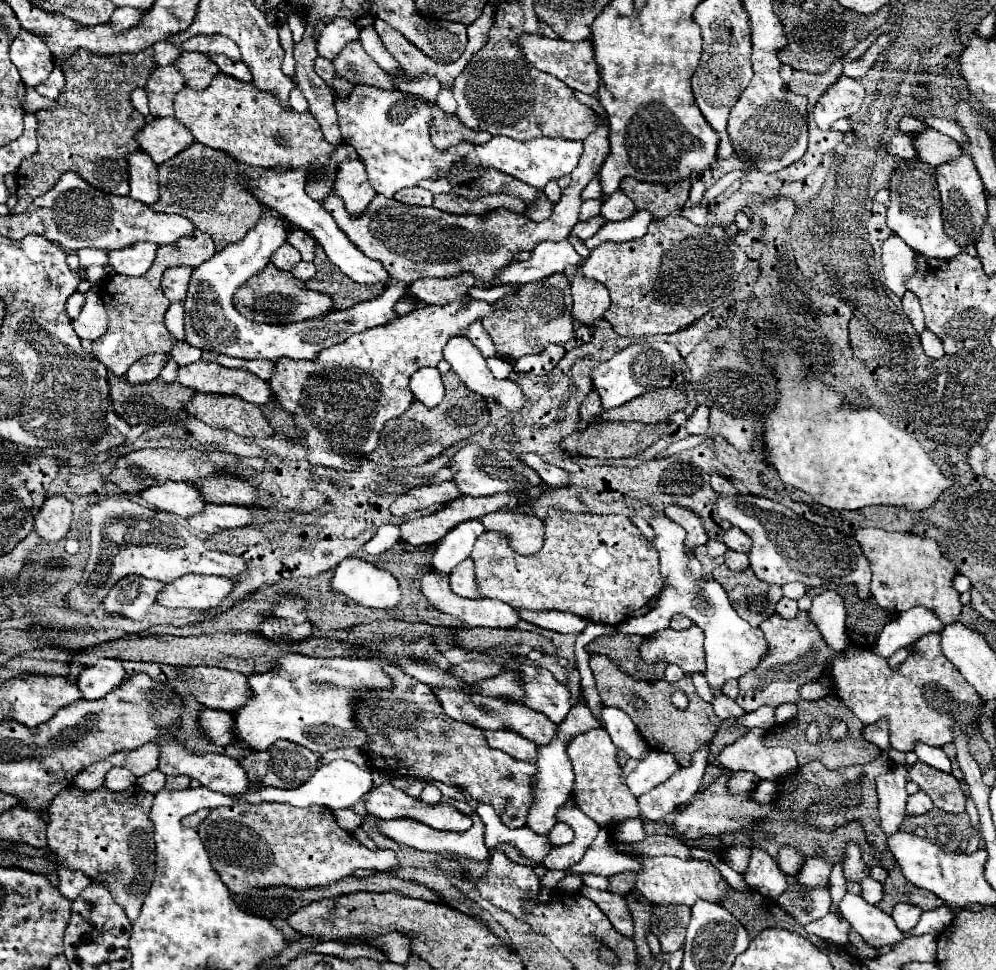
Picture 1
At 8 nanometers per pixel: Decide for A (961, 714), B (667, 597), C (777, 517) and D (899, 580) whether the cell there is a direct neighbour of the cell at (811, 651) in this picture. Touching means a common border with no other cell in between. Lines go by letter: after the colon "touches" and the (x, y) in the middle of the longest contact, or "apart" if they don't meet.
A: touches (832, 679)
B: touches (764, 656)
C: apart
D: apart

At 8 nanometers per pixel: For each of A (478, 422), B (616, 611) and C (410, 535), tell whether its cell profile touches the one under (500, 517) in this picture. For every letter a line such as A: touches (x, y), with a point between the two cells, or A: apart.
A: apart
B: touches (517, 551)
C: touches (493, 511)

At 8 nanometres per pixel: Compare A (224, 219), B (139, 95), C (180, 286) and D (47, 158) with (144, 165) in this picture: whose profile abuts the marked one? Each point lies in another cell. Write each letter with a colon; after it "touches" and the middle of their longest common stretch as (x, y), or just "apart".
A: touches (159, 185)
B: apart
C: apart
D: touches (128, 169)

